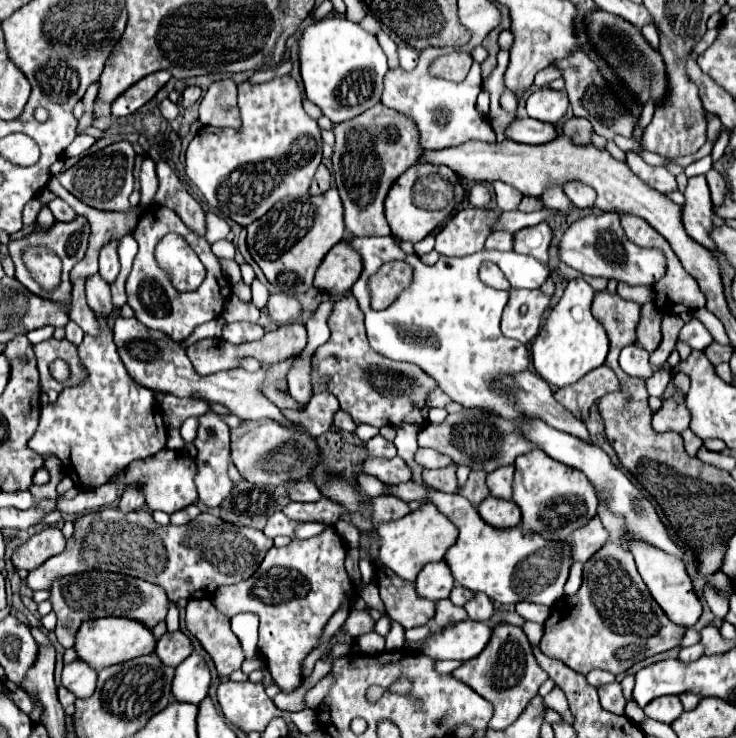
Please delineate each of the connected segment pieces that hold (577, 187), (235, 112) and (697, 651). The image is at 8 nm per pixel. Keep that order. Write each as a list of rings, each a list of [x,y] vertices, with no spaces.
[[[568,182],[564,186],[564,194],[578,206],[578,208],[592,208],[596,200],[596,190],[590,186],[584,186],[582,182]]]
[[[218,80],[214,82],[199,104],[199,121],[203,125],[228,126],[240,130],[240,110],[236,106],[236,84],[232,80]]]
[[[694,644],[694,646],[688,646],[688,648],[680,648],[678,652],[678,660],[680,662],[694,662],[702,656],[702,646],[700,644]]]

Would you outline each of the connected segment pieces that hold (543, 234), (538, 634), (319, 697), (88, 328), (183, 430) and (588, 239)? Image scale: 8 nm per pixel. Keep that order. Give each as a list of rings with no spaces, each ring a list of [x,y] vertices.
[[[542,222],[516,232],[512,250],[520,254],[528,254],[532,258],[544,258],[544,254],[548,252],[550,240],[552,240],[552,230],[546,222]]]
[[[526,622],[526,624],[522,626],[522,630],[526,632],[526,636],[528,636],[528,640],[532,642],[532,646],[538,646],[538,642],[540,642],[540,638],[542,638],[542,626],[536,622]]]
[[[322,678],[314,688],[310,688],[310,690],[306,692],[306,696],[304,696],[304,704],[306,704],[308,708],[316,710],[316,708],[320,706],[320,702],[324,700],[326,692],[328,692],[328,686],[330,686],[330,680],[328,680],[328,678]]]
[[[86,278],[72,280],[72,304],[74,304],[74,310],[70,314],[70,320],[74,320],[86,334],[98,336],[100,334],[100,324],[96,320],[96,314],[92,312],[92,308],[86,302],[84,282],[86,282]]]
[[[188,418],[182,426],[180,426],[180,436],[184,442],[192,442],[196,436],[196,418]]]
[[[600,214],[600,216],[584,216],[576,220],[562,236],[558,246],[560,262],[572,266],[574,270],[588,276],[616,278],[618,282],[628,282],[632,286],[652,286],[658,278],[664,276],[664,254],[660,250],[640,250],[634,242],[630,242],[620,226],[620,214]]]

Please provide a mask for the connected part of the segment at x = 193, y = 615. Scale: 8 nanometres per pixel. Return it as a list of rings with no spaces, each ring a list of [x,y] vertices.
[[[210,600],[188,602],[186,628],[210,654],[218,676],[230,676],[234,670],[240,670],[244,662],[242,646],[230,630],[230,618],[220,614]]]

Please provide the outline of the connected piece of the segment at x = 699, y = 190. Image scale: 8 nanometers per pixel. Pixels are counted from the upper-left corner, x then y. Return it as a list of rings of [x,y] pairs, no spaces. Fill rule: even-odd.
[[[706,176],[688,178],[688,186],[684,190],[684,206],[682,206],[682,224],[686,234],[702,244],[708,250],[716,250],[716,244],[708,238],[708,230],[712,230],[712,202],[710,190],[706,184]]]

